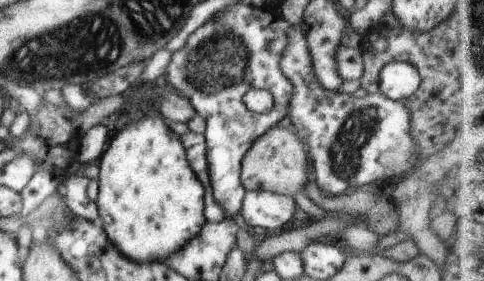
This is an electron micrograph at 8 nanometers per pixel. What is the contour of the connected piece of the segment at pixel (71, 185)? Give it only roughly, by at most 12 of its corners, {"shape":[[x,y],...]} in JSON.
{"shape":[[71,175],[59,192],[79,220],[98,222],[87,177]]}

